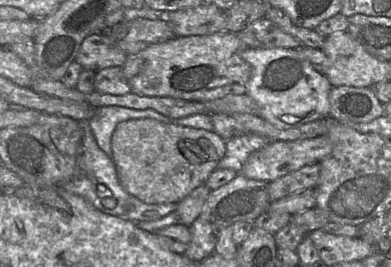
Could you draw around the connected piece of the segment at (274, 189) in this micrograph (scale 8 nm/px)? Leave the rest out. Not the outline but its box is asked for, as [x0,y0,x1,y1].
[268,163,320,202]

